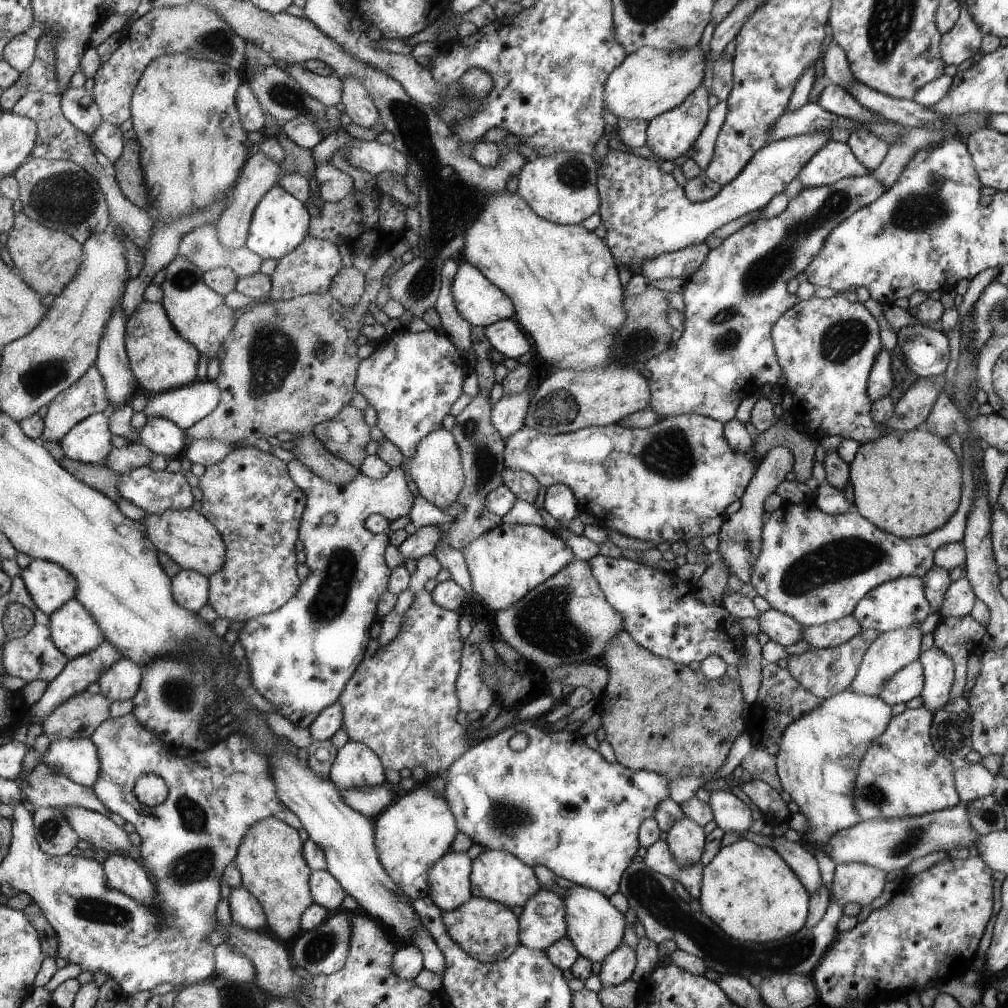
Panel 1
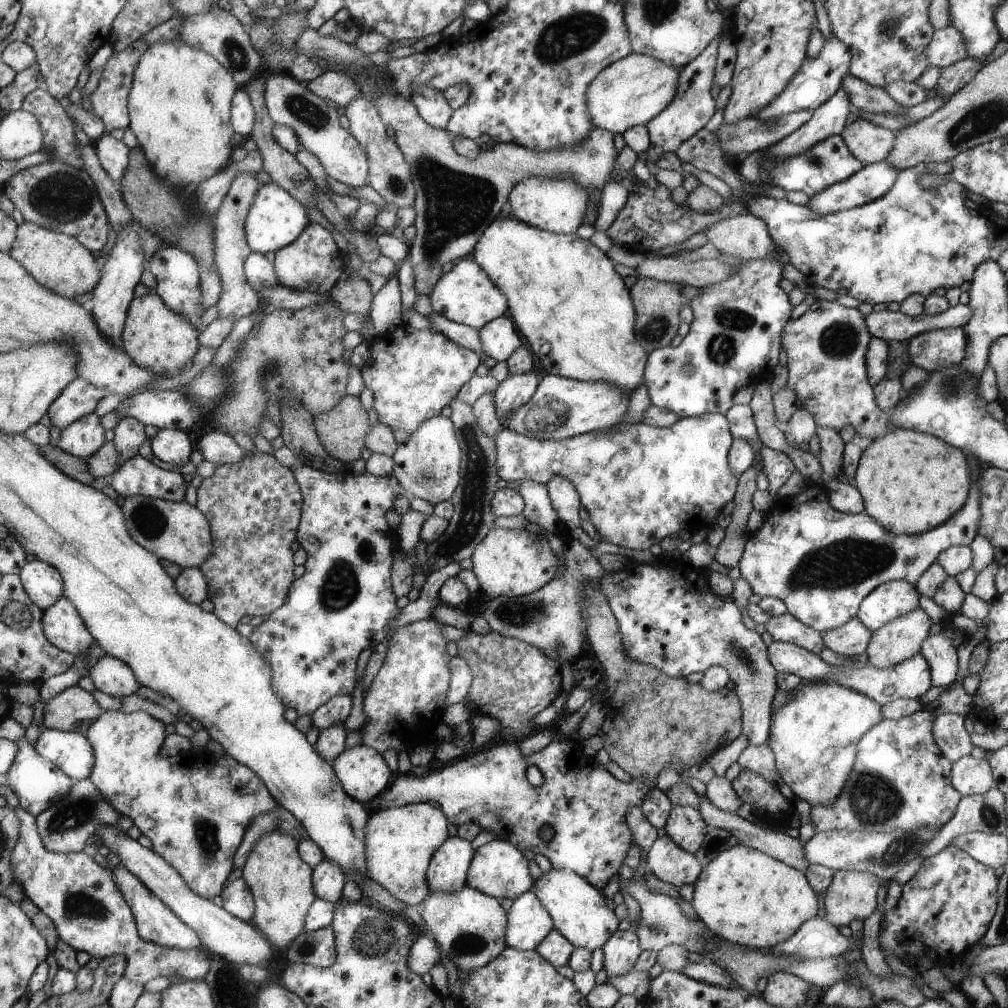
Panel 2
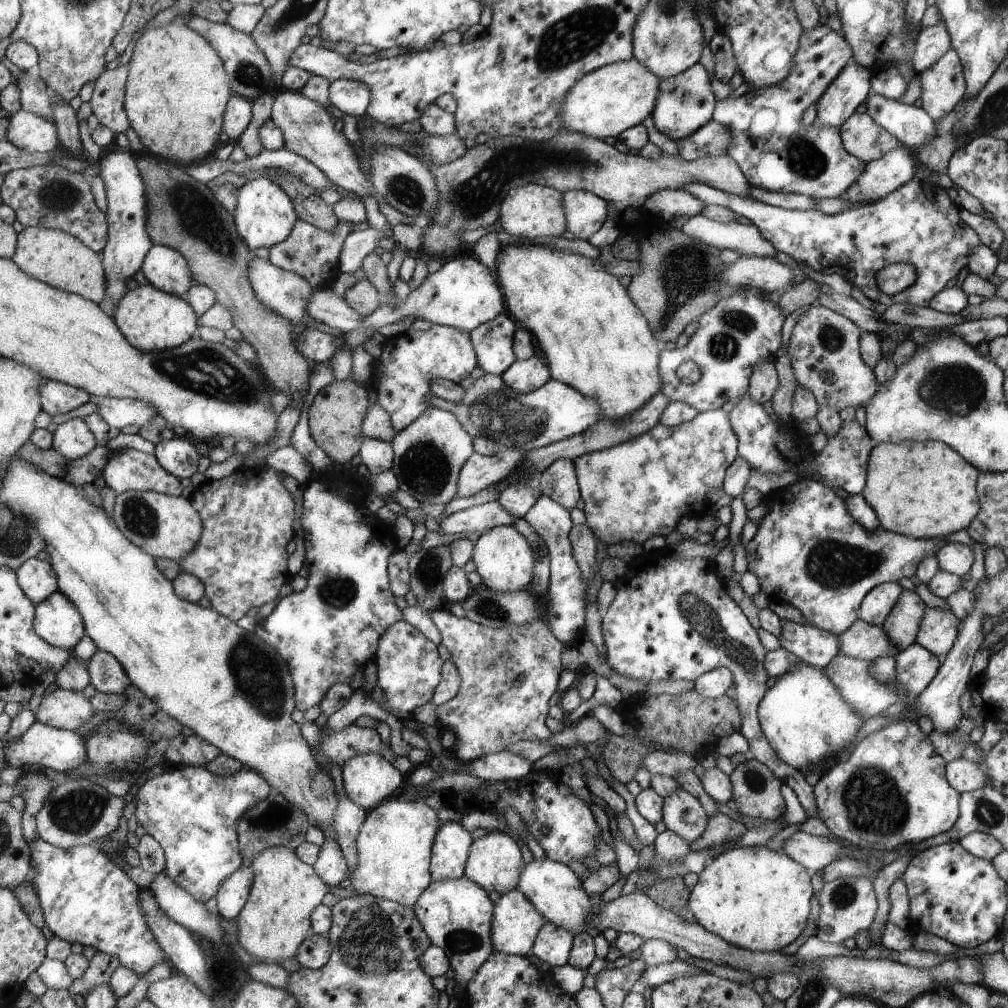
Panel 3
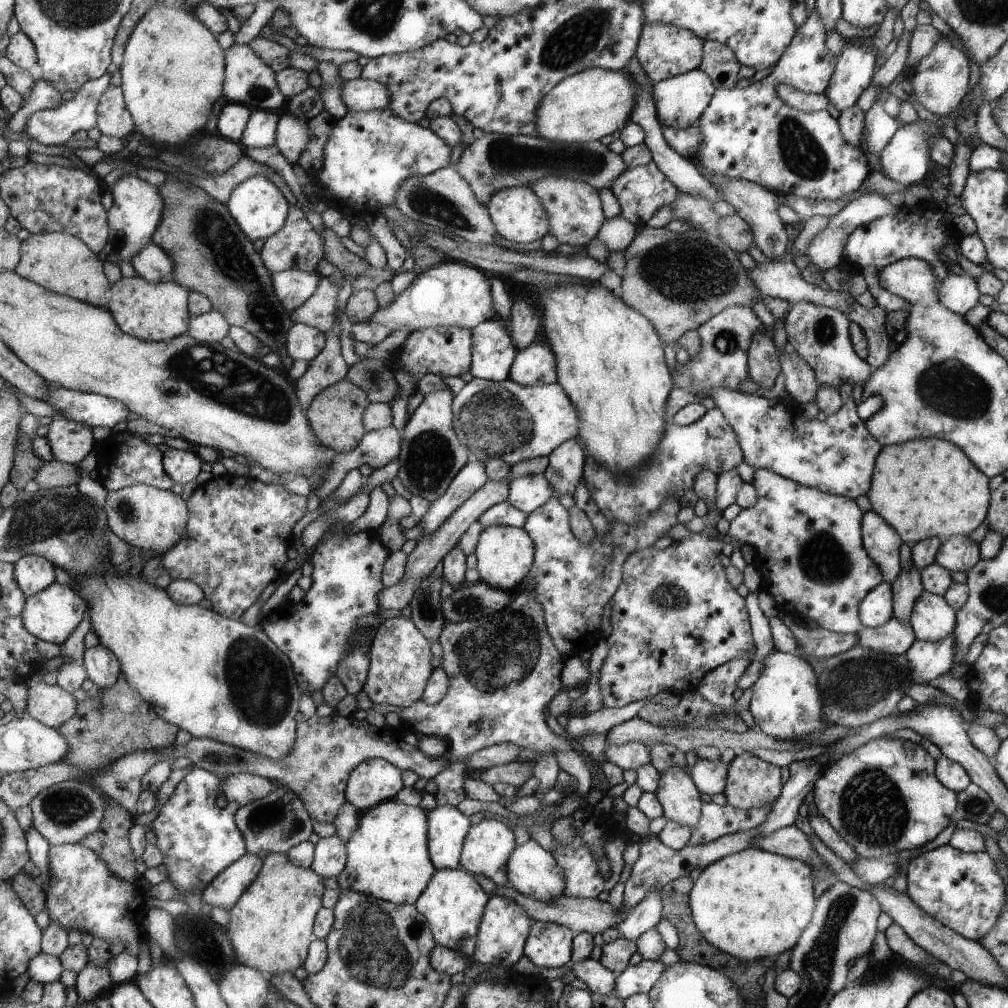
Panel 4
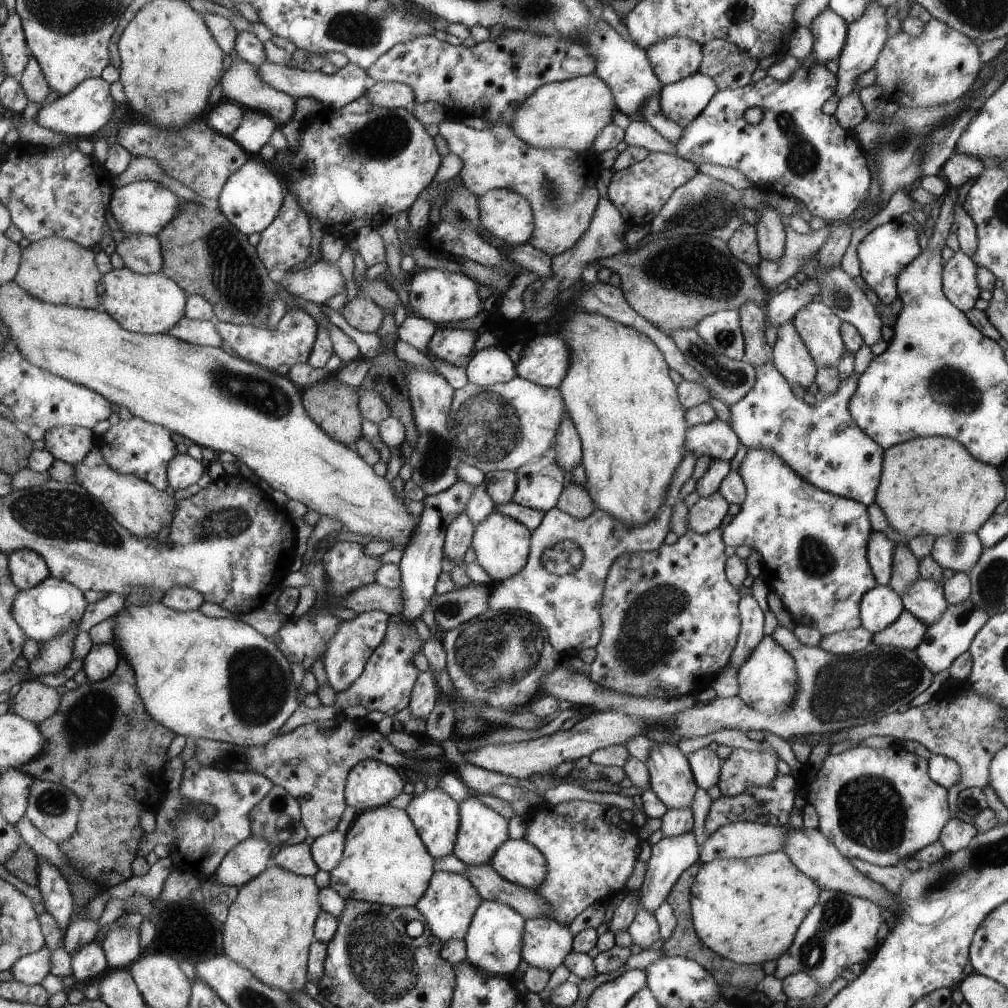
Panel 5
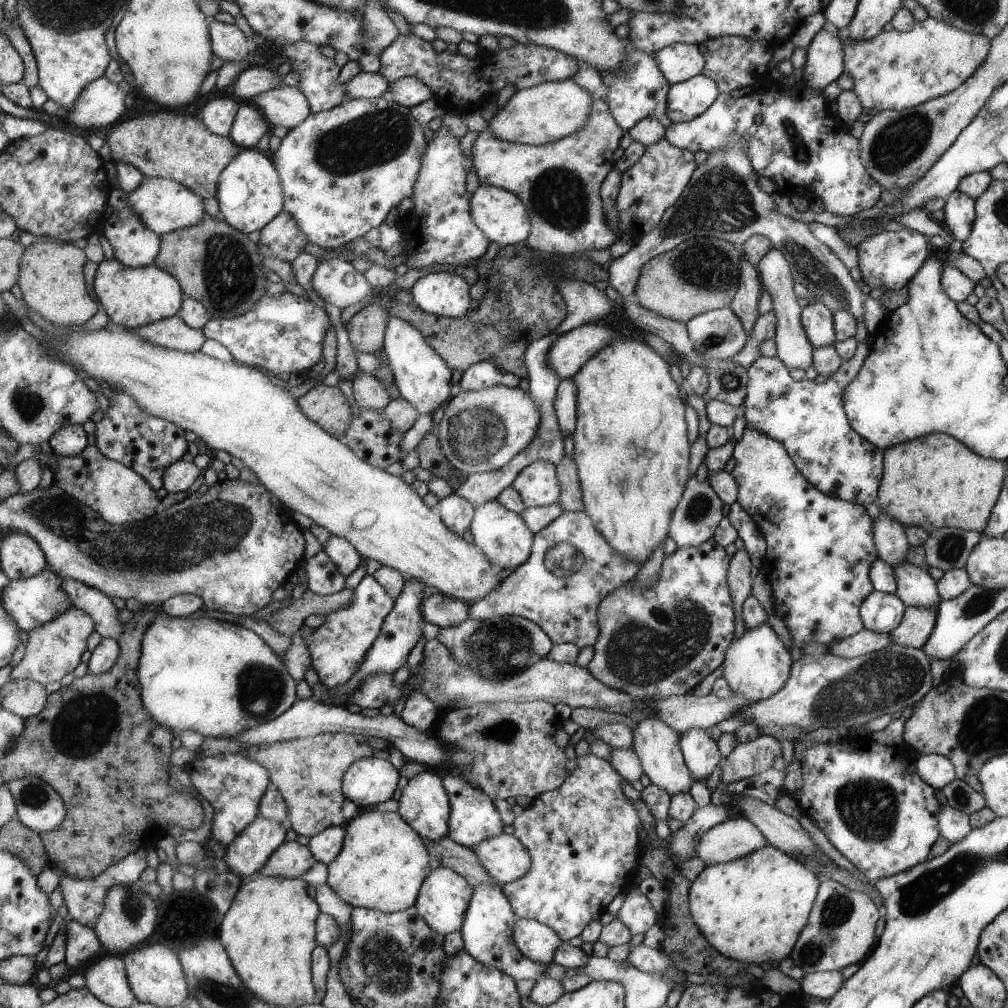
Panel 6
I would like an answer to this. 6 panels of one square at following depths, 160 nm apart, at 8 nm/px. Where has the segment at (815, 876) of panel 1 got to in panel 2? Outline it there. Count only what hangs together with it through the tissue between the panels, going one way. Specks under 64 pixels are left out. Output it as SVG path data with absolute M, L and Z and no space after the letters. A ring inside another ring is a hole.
M698 796L698 810L701 812L702 818L709 828L728 830L742 845L762 851L763 854L771 855L771 858L779 859L790 867L795 867L797 870L803 872L809 866L808 862L804 859L803 843L799 839L788 836L784 831L776 831L776 826L771 830L769 828L758 827L754 822L750 823L735 813L719 810L705 796Z

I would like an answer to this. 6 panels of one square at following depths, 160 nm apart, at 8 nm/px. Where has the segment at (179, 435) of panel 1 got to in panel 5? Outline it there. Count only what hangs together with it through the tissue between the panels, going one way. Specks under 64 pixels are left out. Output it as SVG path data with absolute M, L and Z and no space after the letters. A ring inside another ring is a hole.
M187 453L174 456L168 466L170 486L176 491L191 484L202 484L206 478L207 465L203 460L195 460Z

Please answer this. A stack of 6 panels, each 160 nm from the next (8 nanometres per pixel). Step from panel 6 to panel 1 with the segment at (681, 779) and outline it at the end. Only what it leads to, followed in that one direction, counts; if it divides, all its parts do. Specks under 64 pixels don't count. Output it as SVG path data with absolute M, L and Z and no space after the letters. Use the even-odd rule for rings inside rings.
M683 817L673 823L666 832L666 843L678 867L689 868L699 863L706 839L702 826L690 818Z

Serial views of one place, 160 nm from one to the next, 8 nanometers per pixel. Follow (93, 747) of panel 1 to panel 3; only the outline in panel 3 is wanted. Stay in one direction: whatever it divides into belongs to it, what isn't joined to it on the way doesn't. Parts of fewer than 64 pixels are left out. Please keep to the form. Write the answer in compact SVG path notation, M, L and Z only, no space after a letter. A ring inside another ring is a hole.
M41 721L35 724L21 738L7 741L8 766L12 768L50 767L60 772L71 772L89 760L86 740L77 731L58 729Z

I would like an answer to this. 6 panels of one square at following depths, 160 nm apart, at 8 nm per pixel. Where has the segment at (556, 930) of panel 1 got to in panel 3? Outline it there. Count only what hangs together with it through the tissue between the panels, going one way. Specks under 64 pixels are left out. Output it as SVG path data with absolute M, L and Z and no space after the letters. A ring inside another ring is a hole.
M518 888L504 894L494 906L492 940L496 952L529 955L545 919Z

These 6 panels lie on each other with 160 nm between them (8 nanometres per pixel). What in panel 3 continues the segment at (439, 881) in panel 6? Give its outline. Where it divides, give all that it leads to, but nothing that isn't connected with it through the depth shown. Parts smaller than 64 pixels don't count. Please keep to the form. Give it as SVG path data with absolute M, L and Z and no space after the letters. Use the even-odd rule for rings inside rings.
M466 876L433 881L413 906L432 944L447 953L455 974L454 982L465 987L465 992L466 986L474 980L479 969L496 952L492 940L494 906L489 891Z

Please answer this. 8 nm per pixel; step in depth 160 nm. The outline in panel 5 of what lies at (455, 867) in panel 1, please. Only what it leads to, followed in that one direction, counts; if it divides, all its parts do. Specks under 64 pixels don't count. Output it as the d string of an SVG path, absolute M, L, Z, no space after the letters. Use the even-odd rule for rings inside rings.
M436 786L433 790L426 789L423 793L413 796L406 809L434 858L445 858L449 854L454 854L458 844L458 832L462 826L460 802Z

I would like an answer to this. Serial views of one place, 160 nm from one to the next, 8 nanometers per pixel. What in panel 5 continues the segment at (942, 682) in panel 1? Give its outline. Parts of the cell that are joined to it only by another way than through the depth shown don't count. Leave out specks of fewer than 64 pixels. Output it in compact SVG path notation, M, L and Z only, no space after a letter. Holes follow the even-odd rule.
M918 578L901 594L905 612L915 615L928 627L937 622L948 607L942 582Z

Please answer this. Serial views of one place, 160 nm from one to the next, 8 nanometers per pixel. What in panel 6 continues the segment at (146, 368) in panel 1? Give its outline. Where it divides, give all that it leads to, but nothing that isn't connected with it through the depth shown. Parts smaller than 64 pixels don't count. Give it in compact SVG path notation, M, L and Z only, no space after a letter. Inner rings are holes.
M115 257L104 259L98 265L92 288L109 319L132 331L174 317L187 297L179 279L156 264L133 268L125 266Z

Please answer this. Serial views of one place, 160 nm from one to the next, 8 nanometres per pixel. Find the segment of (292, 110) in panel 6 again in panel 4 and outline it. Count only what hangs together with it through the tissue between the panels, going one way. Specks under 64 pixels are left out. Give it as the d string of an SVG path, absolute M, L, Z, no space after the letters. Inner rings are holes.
M234 44L226 49L224 96L229 102L243 103L253 110L276 112L283 110L289 99L283 94L277 76L278 74L266 63L266 60L249 44Z

